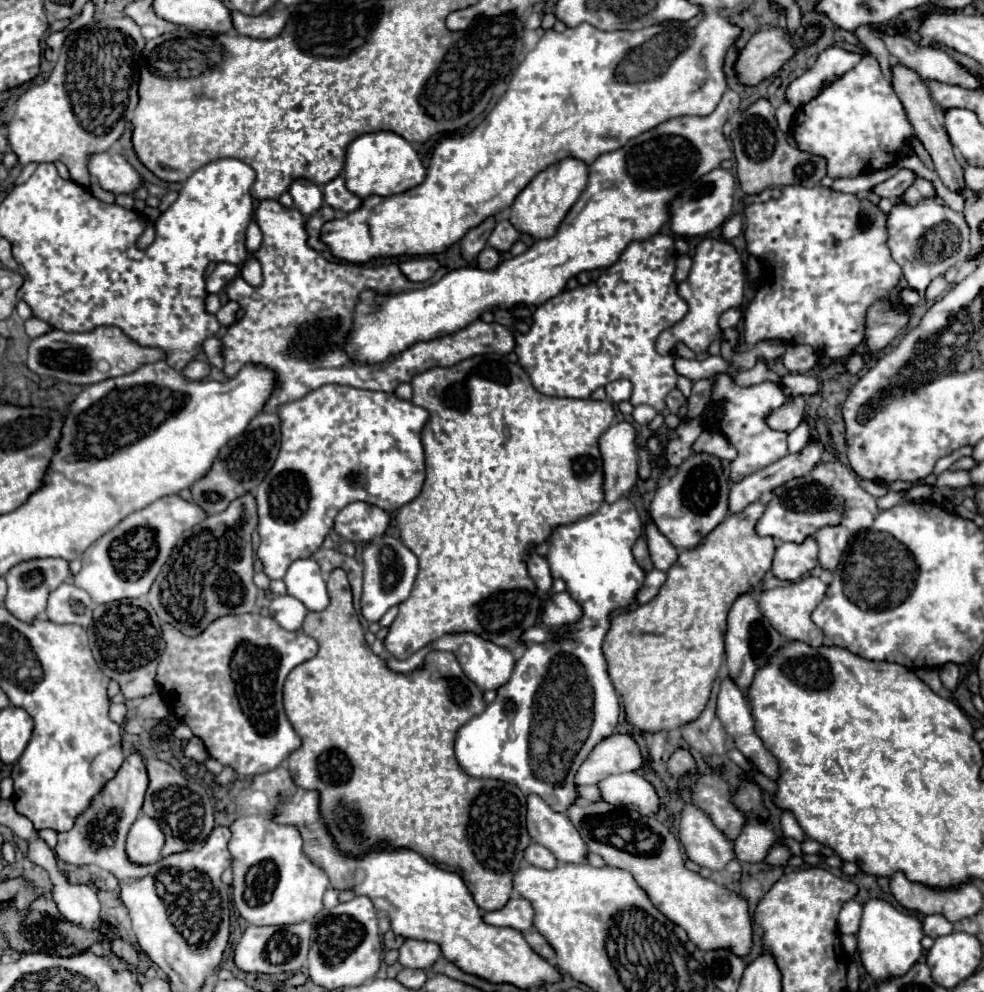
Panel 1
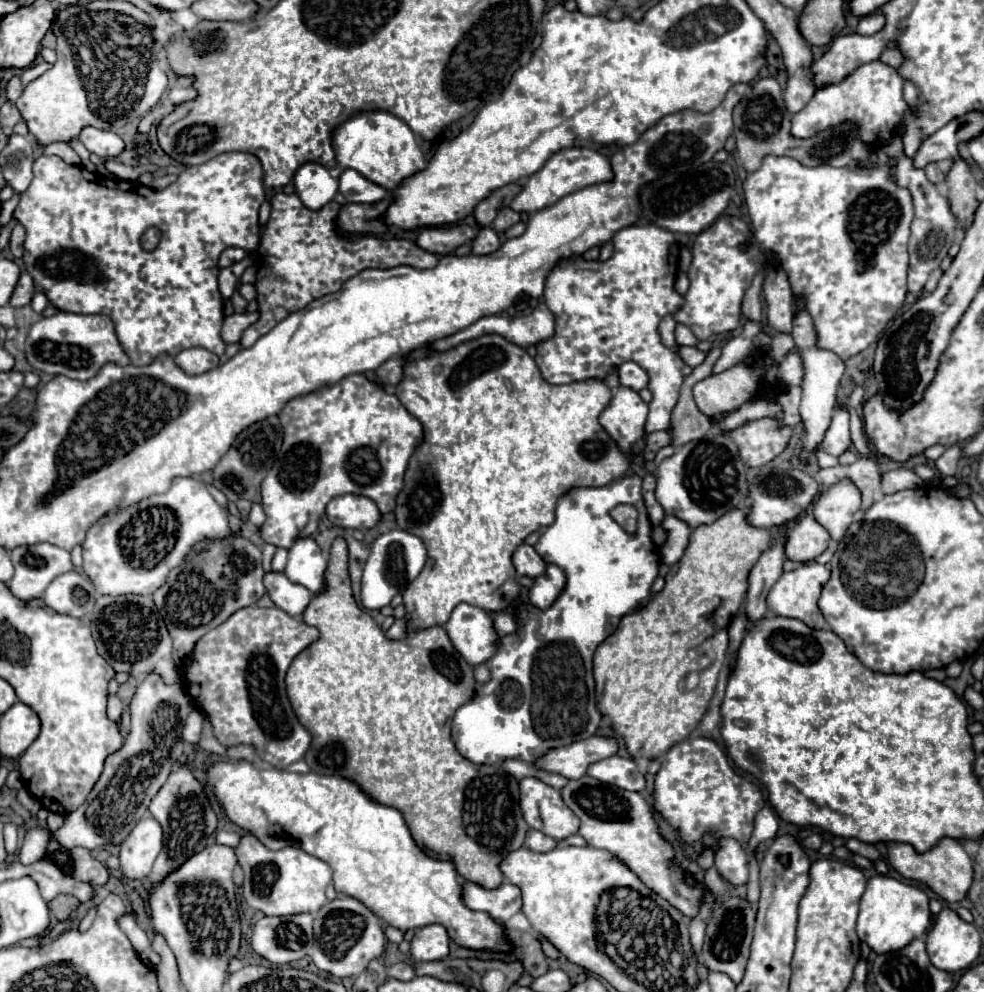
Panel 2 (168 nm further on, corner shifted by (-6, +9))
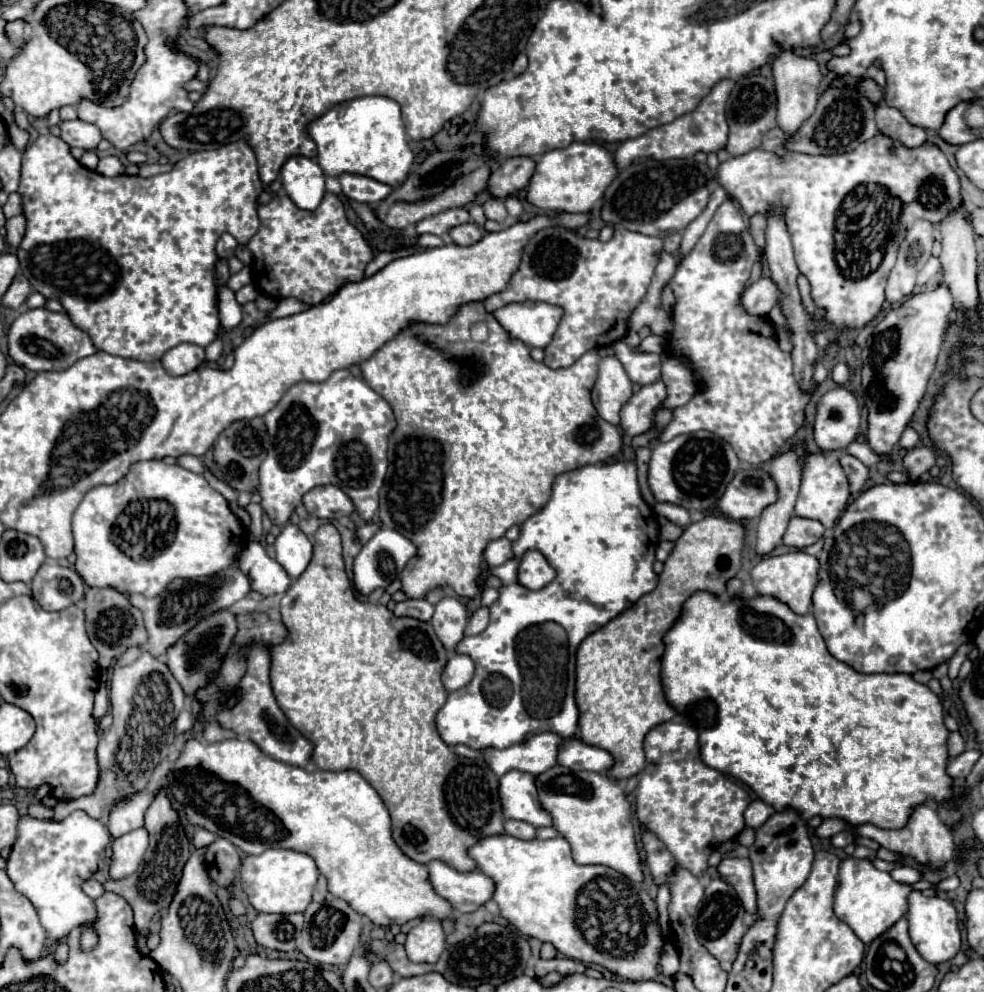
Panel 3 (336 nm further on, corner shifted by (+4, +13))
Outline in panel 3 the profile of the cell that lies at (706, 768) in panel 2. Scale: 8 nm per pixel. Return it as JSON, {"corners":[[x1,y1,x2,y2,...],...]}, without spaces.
{"corners":[[661,723,645,735,647,765,639,775,635,815,641,825,653,831,675,861,697,877,707,871,709,855,725,841,745,829,743,811,751,803,749,793,727,775,703,765,699,757,699,735,683,723]]}

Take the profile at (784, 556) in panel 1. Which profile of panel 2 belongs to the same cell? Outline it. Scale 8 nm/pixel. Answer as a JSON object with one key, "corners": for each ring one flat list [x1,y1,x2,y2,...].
{"corners":[[805,515,793,529,787,533,785,557,797,563,809,563,827,549,829,533,817,523,813,515]]}

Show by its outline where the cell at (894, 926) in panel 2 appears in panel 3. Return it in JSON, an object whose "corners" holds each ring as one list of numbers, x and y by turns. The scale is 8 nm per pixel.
{"corners":[[847,857,839,865,839,883,835,891,835,915,847,923,863,943,871,943,883,931,887,931,897,919,907,913,907,895,911,889,929,889,927,881,919,881,913,887,897,883,889,873,875,869,867,859]]}

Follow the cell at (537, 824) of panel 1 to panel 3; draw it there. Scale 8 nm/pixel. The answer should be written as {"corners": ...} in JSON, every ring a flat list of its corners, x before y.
{"corners":[[509,771,499,779,499,795,501,809,505,811,505,819,519,819,531,823,533,827,551,825,549,813,541,807,537,799,535,781,529,773]]}

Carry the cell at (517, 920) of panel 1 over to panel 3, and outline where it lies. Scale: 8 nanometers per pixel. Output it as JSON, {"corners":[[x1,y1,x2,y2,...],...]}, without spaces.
{"corners":[[429,861,427,869,433,891,449,901,451,909,457,913,471,913,493,895,495,883,481,871,459,873,441,861]]}

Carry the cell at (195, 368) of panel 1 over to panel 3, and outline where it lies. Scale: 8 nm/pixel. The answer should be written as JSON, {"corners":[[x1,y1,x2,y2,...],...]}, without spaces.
{"corners":[[181,343,173,349,169,349,161,357,161,363,163,363,165,371,173,377,187,375,205,363,205,349,199,345,193,345,193,343]]}

